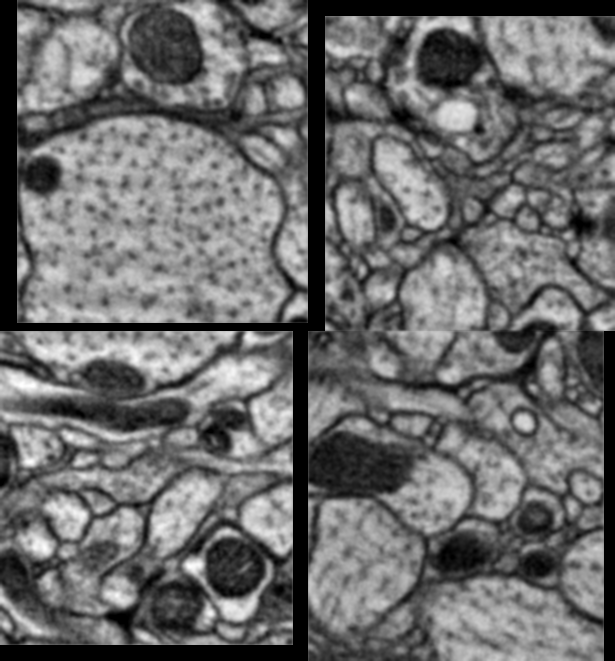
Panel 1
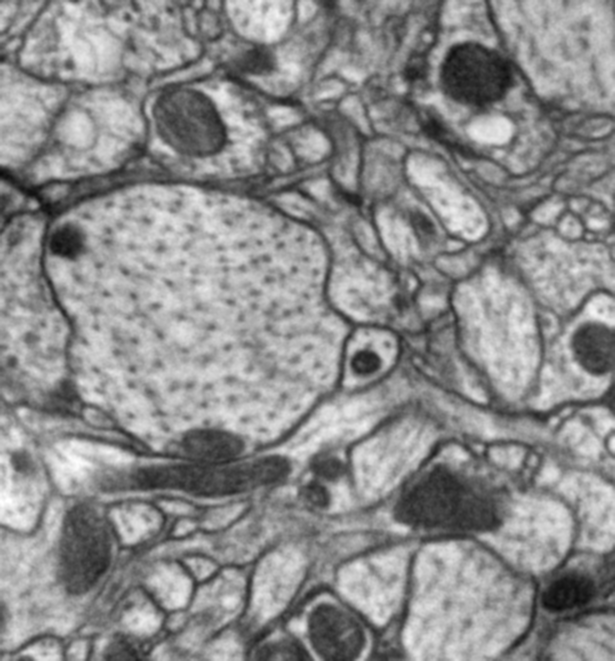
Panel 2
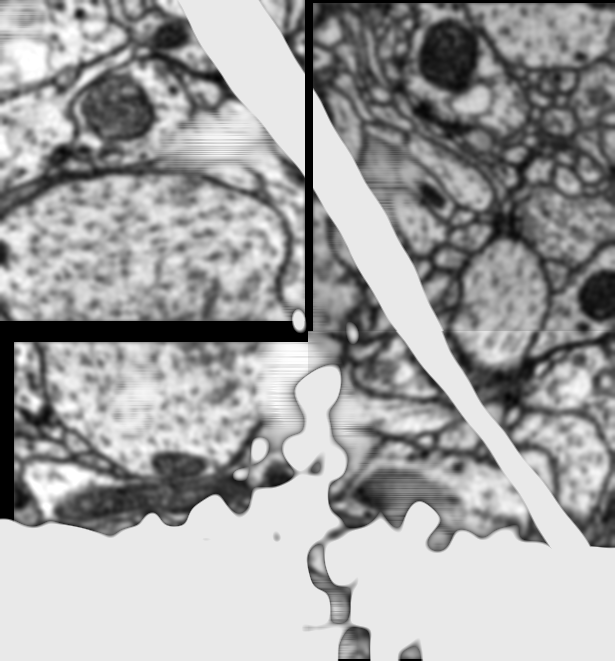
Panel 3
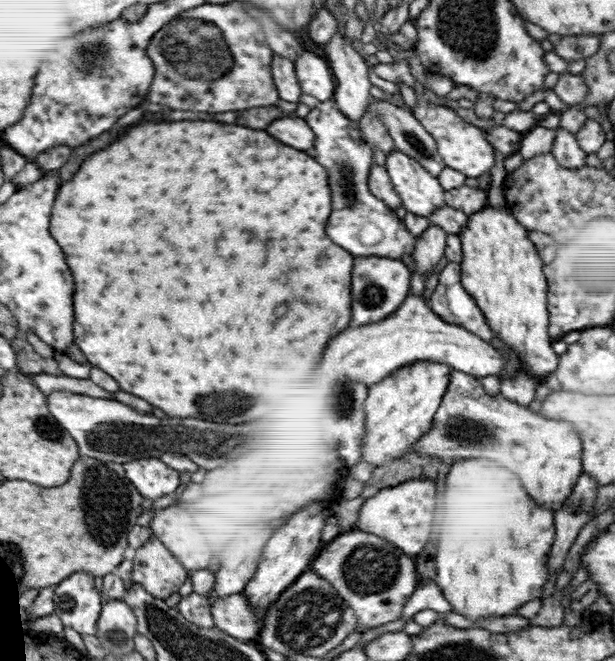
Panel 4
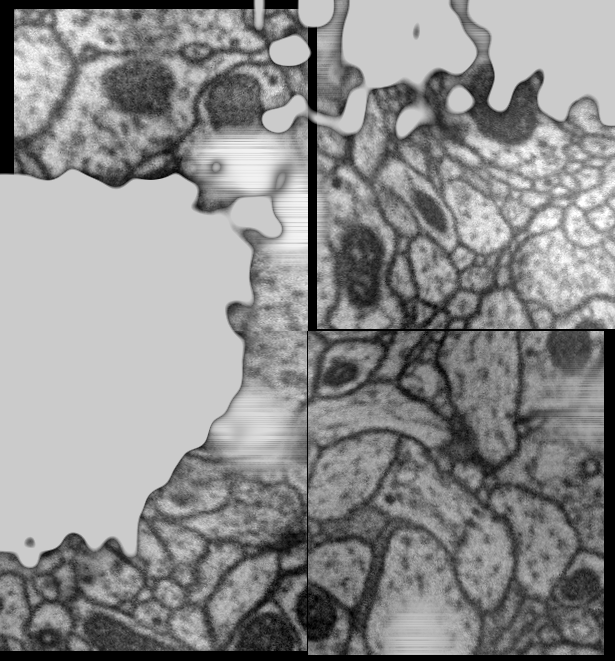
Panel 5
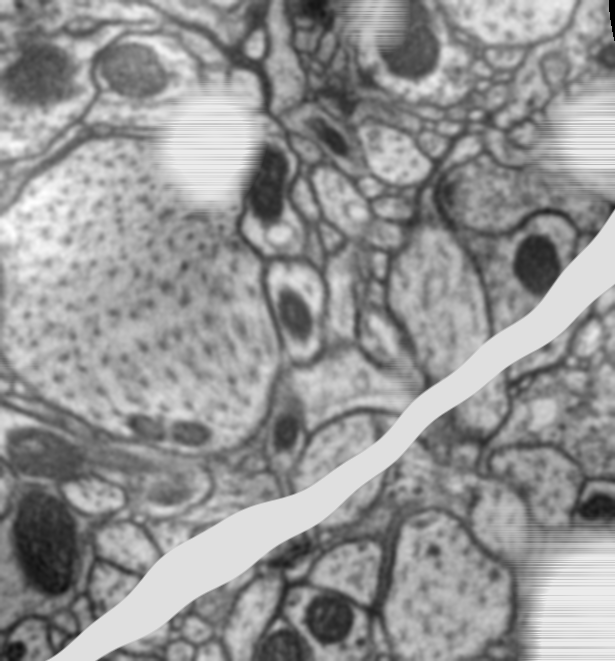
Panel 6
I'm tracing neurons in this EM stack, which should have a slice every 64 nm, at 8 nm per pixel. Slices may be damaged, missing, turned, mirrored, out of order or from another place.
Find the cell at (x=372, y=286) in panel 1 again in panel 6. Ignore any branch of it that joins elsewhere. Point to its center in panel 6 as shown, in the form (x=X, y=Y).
(x=339, y=326)

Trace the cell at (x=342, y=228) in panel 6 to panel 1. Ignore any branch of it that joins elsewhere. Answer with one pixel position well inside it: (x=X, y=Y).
(x=354, y=211)

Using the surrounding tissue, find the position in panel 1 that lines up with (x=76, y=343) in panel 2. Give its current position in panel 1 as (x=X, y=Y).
(x=32, y=278)

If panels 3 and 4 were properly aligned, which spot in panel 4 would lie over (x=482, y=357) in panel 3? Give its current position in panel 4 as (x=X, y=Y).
(x=506, y=323)

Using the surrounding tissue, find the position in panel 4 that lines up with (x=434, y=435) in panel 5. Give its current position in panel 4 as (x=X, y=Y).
(x=476, y=363)

